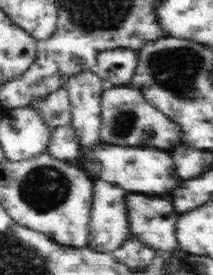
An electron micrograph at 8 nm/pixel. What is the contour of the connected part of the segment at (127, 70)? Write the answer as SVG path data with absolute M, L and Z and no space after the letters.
M110 48L97 56L96 65L91 69L101 79L113 80L112 86L131 81L137 70L138 51L130 48Z

